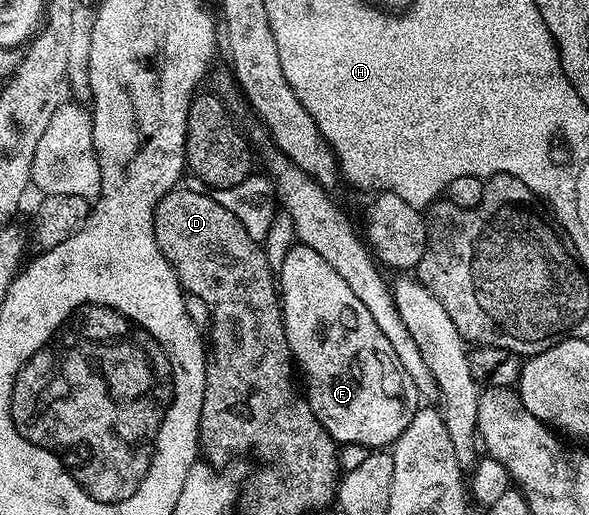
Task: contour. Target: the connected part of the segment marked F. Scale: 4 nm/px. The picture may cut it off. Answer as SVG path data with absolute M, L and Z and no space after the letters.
M294 243L286 251L278 267L278 288L292 359L302 374L302 385L310 407L324 430L341 446L369 445L367 448L372 451L391 446L402 431L410 427L410 419L414 419L422 407L422 398L418 387L414 387L414 379L410 379L410 371L406 371L402 359L394 355L394 347L390 347L390 339L382 335L382 327L378 327L374 315L370 315L362 299L350 291L346 279L342 279L342 275L338 275L322 255L318 255L318 251L303 243Z

